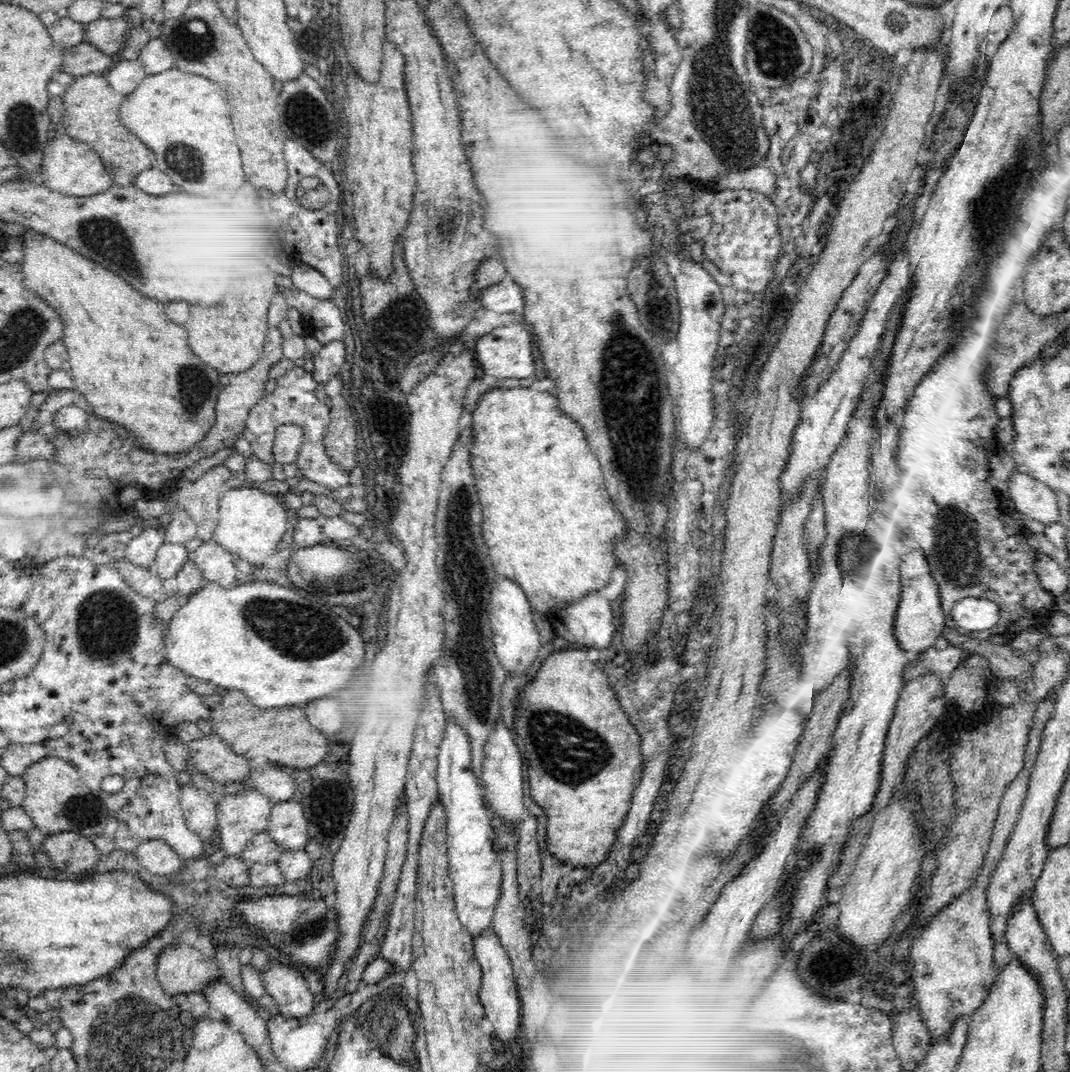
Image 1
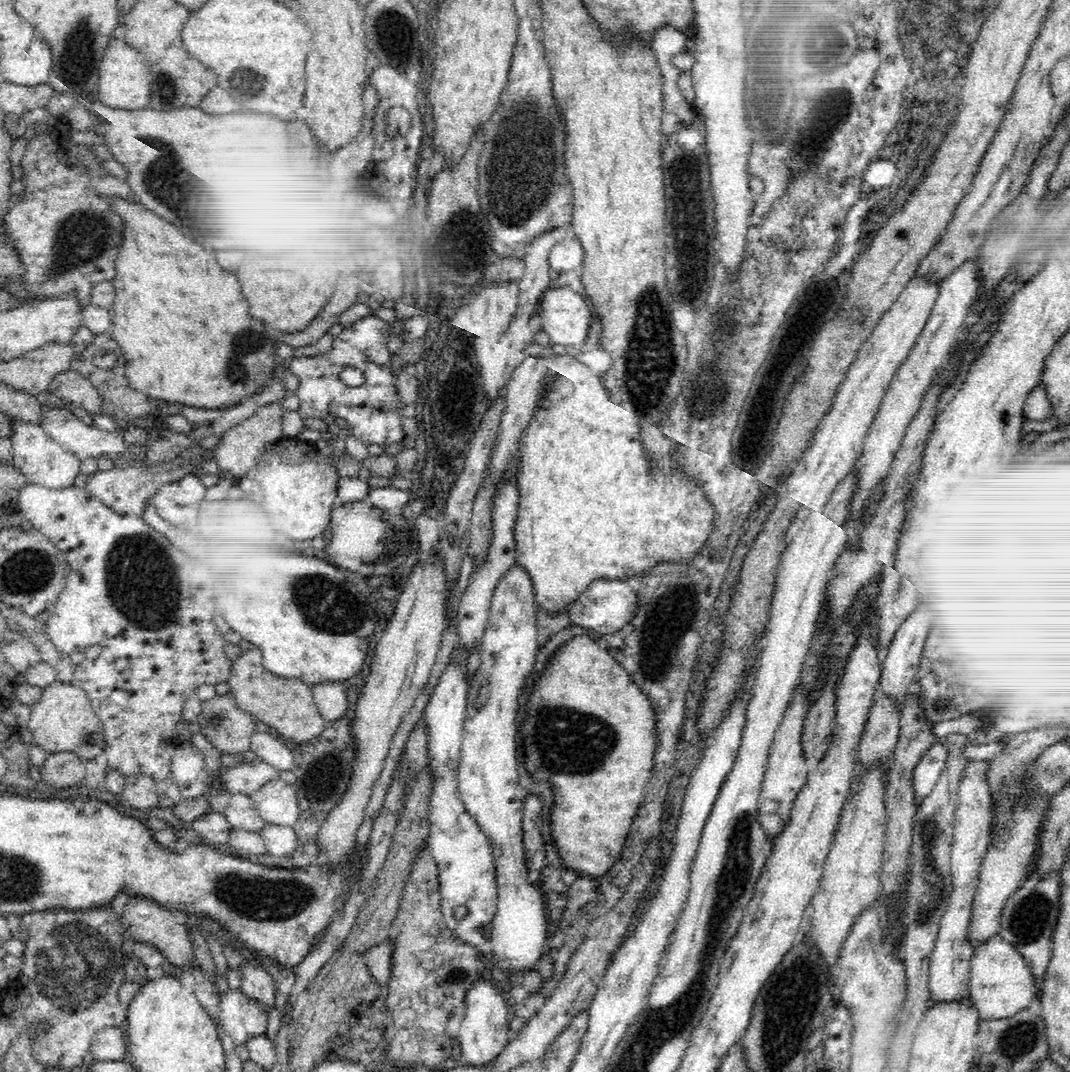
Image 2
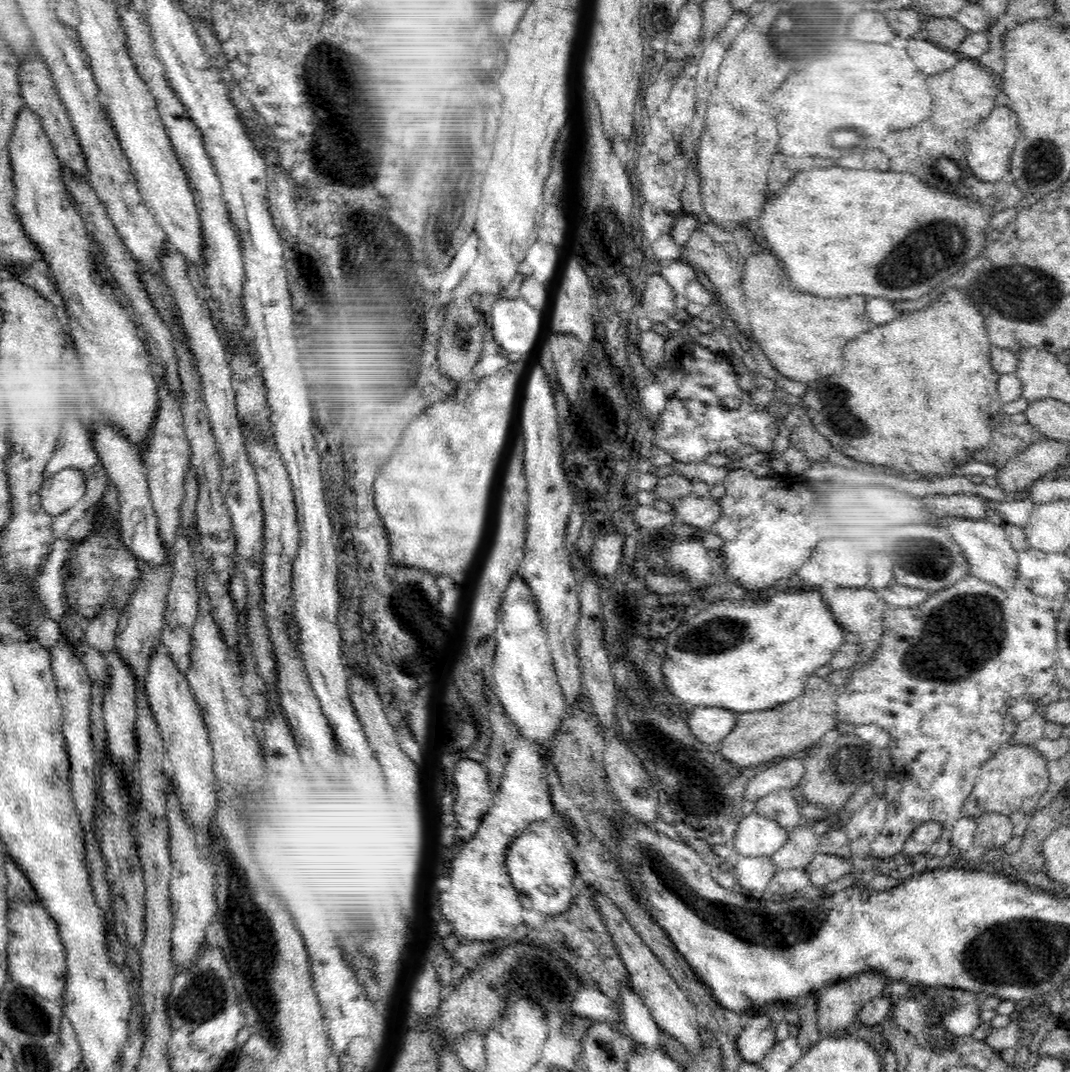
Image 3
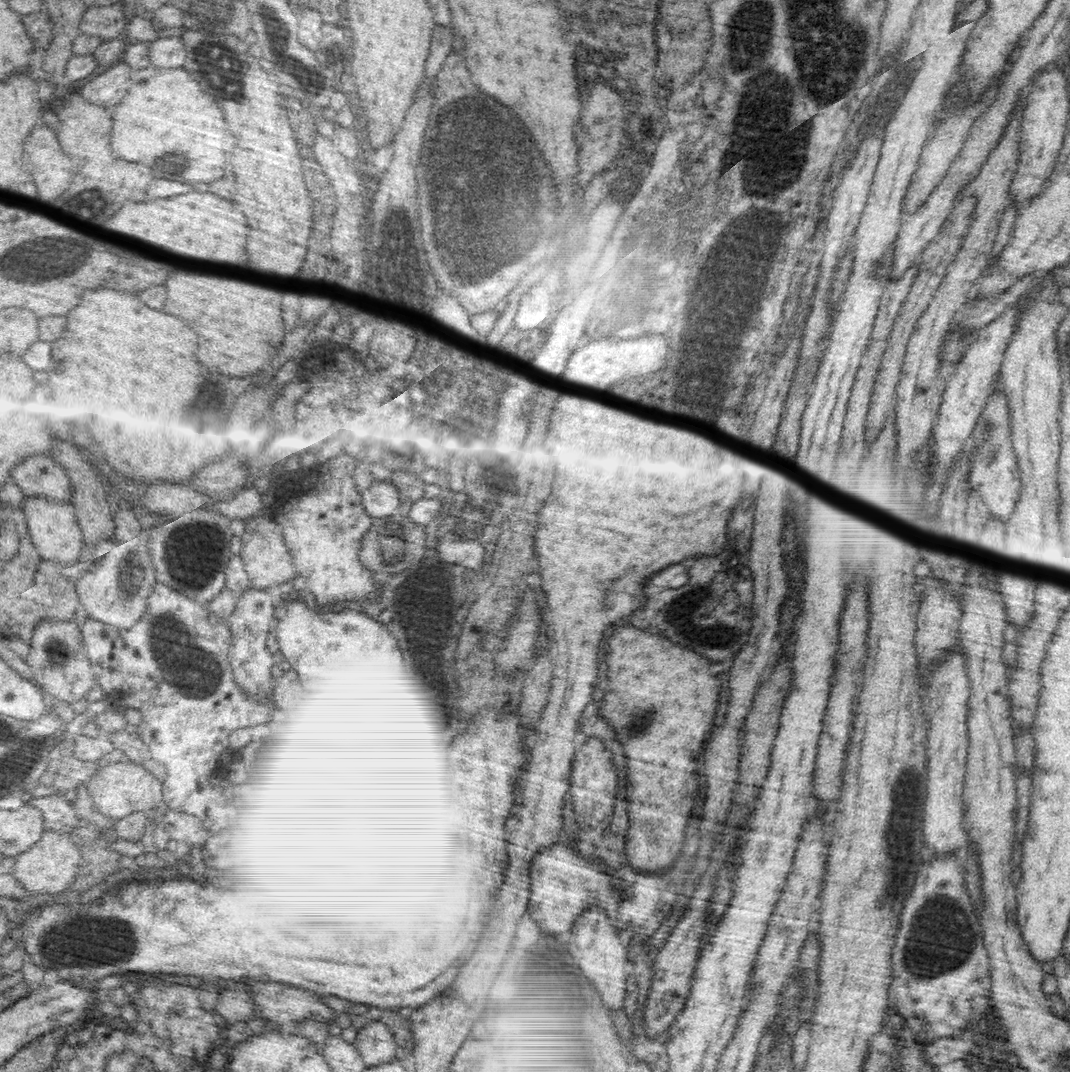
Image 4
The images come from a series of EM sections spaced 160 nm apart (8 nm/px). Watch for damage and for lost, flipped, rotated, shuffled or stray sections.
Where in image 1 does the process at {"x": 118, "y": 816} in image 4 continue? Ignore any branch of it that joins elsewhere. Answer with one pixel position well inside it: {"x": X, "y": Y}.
{"x": 58, "y": 799}

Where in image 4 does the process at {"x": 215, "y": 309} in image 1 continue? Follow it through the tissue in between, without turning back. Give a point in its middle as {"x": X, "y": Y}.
{"x": 238, "y": 320}

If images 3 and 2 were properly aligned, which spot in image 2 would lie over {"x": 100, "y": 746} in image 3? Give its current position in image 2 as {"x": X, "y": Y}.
{"x": 946, "y": 813}

